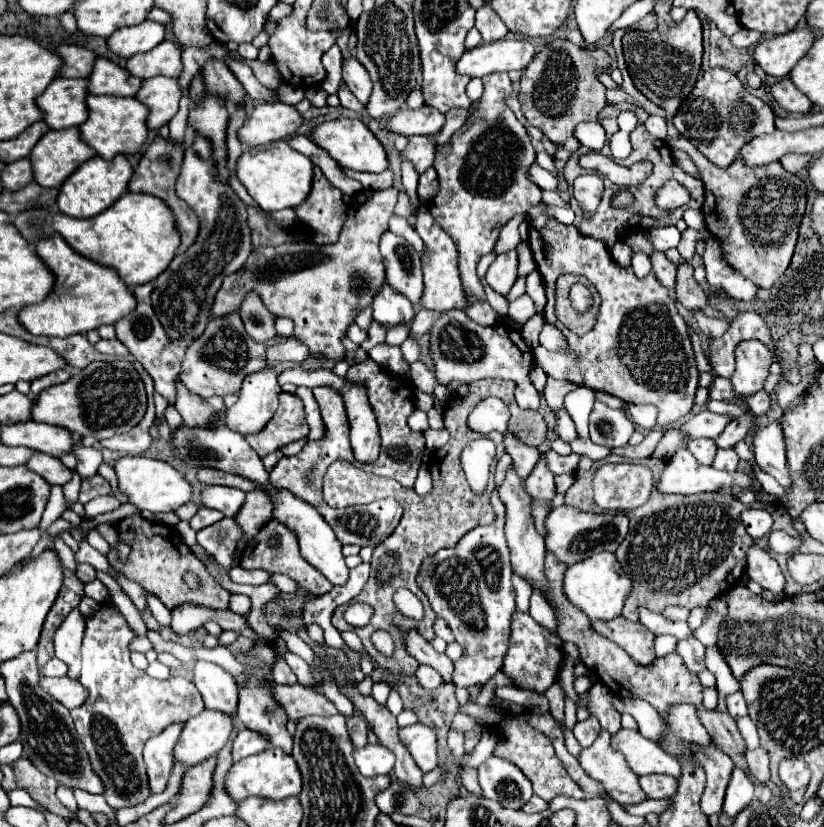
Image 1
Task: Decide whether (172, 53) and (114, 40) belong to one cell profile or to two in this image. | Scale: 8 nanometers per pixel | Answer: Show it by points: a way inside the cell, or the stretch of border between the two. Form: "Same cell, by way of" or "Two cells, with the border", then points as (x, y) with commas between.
Two cells, with the border (128, 59), (136, 54), (148, 52), (148, 50), (155, 48), (160, 42), (165, 40)

